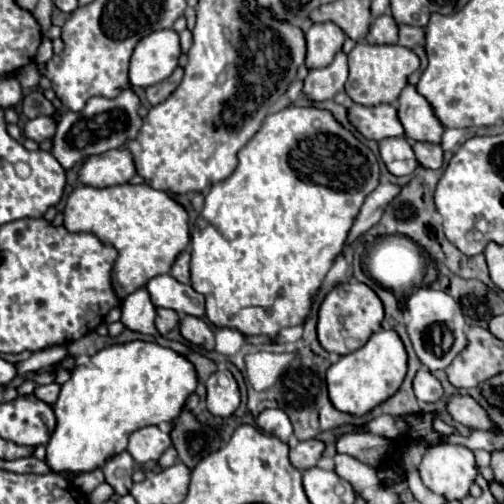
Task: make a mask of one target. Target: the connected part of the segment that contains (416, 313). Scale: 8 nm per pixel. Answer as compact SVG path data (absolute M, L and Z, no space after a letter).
M420 287L408 299L408 313L410 313L410 321L406 329L408 329L410 341L414 345L418 359L430 371L446 369L456 359L456 355L468 347L464 315L460 311L460 305L448 293L436 291L430 287Z

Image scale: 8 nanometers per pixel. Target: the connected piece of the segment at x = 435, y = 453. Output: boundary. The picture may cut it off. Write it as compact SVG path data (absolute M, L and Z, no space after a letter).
M464 445L428 449L418 471L424 485L446 501L462 501L470 495L470 487L478 477L474 453Z

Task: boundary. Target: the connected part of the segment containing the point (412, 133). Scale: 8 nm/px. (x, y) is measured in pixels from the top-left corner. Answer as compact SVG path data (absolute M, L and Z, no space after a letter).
M406 85L396 103L398 119L404 127L404 137L412 141L440 143L444 127L434 115L430 103L416 91L416 87Z

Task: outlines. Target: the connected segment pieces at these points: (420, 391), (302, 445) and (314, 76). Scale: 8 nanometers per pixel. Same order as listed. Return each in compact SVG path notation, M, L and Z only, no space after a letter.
M422 367L414 377L414 393L418 401L434 403L444 395L444 389L442 389L442 383L426 367Z
M308 439L308 441L300 441L290 449L290 463L298 469L298 471L306 471L310 467L316 465L318 457L324 451L324 443L318 439Z
M340 51L328 67L312 69L308 73L308 77L304 79L304 95L312 103L322 103L322 101L334 99L334 95L344 89L346 79L348 79L346 55Z

